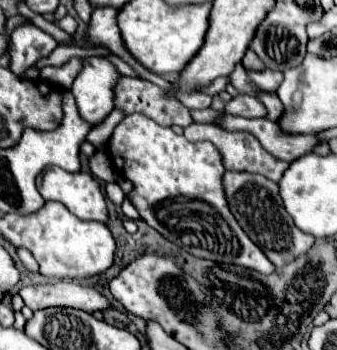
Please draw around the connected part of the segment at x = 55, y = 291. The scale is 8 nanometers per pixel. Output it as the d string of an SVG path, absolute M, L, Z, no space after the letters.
M74 282L26 286L18 294L22 296L24 304L34 312L50 306L68 306L84 312L96 312L110 306L110 302L102 294L98 294L94 288L80 286Z

